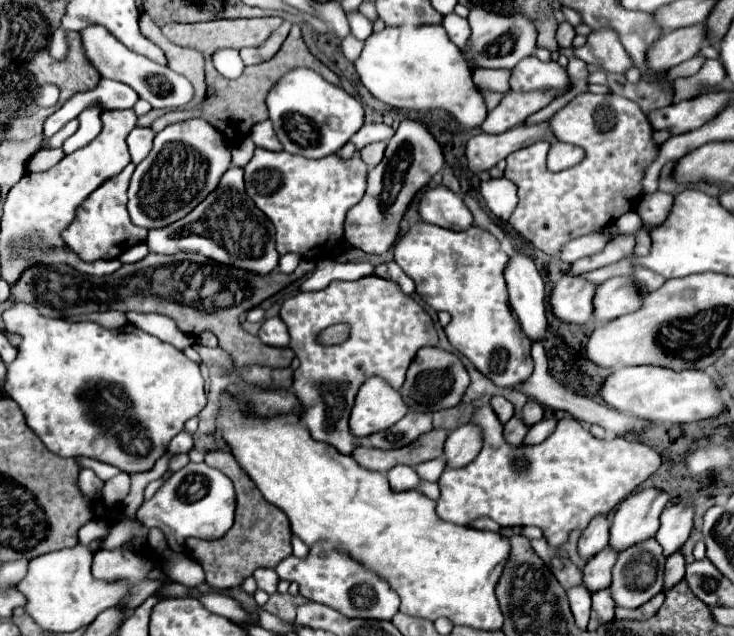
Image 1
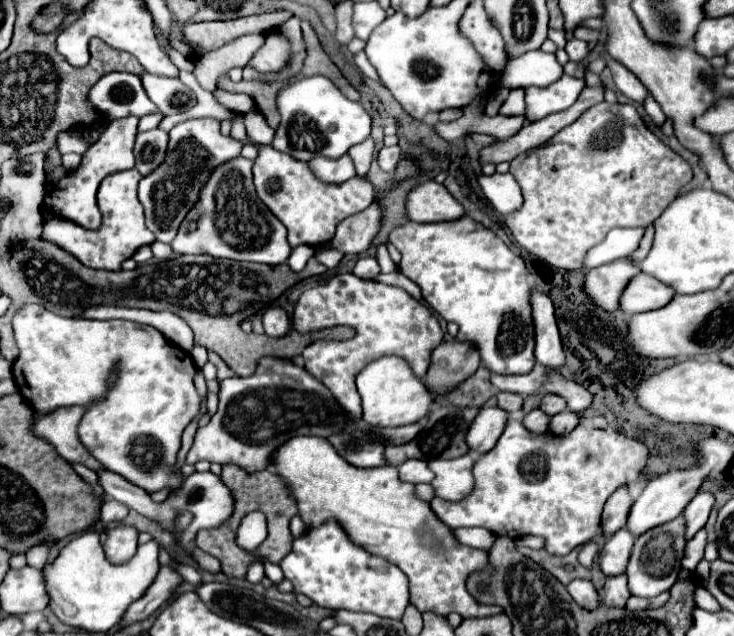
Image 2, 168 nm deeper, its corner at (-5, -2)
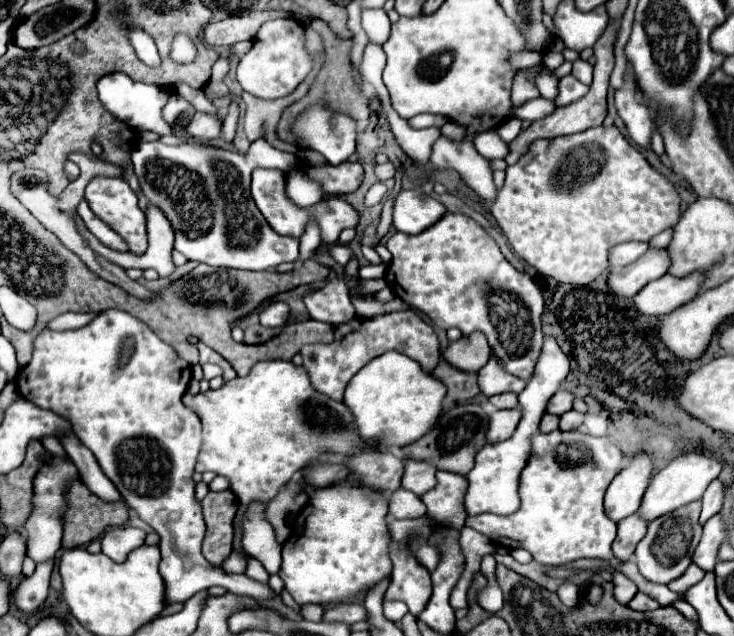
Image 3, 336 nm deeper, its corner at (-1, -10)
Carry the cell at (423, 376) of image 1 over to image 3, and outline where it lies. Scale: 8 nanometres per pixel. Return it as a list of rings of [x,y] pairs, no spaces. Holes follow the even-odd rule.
[[[474,332],[470,336],[462,336],[456,342],[450,342],[444,350],[446,360],[466,372],[478,372],[490,358],[490,346],[482,332]]]

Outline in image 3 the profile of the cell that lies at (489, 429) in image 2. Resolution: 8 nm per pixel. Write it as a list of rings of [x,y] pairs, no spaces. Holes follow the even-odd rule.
[[[520,408],[496,410],[490,416],[490,436],[488,436],[488,442],[502,442],[502,440],[510,438],[514,434],[520,418],[522,418],[522,410]]]

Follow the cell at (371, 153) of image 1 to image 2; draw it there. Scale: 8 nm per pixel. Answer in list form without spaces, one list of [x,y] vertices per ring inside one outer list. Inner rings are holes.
[[[384,146],[380,152],[378,152],[378,166],[384,170],[384,172],[392,172],[400,160],[400,148],[398,146]]]

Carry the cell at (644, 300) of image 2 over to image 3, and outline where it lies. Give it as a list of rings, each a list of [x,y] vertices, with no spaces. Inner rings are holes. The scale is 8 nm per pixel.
[[[694,272],[686,278],[666,274],[646,284],[636,294],[636,308],[646,316],[664,316],[668,312],[674,312],[680,304],[686,304],[696,298],[702,290],[702,284],[702,272]]]

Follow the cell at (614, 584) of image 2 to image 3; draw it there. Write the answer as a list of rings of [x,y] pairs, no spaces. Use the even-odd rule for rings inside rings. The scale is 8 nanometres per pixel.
[[[614,570],[614,594],[616,594],[616,600],[620,604],[628,604],[634,598],[636,592],[638,592],[636,584],[628,576],[624,576],[620,570]]]

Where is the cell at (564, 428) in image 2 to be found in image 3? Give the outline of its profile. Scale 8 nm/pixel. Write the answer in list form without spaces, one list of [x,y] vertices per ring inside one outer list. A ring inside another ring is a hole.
[[[570,410],[570,412],[562,414],[562,418],[560,418],[560,430],[576,430],[582,422],[584,422],[584,414],[576,412],[576,410]]]

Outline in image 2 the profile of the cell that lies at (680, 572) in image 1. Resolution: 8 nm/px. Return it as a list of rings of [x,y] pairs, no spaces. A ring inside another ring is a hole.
[[[702,528],[692,540],[686,542],[684,558],[682,558],[682,570],[694,572],[694,568],[698,566],[698,562],[700,562],[702,556],[704,556],[704,546],[706,546],[706,530]]]

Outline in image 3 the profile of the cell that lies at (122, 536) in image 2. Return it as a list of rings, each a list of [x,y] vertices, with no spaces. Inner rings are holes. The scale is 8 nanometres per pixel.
[[[124,526],[124,528],[114,528],[114,530],[108,530],[100,544],[102,544],[102,552],[112,558],[114,562],[124,562],[126,556],[144,544],[144,538],[146,538],[146,532],[140,530],[140,528],[132,528],[132,526]]]

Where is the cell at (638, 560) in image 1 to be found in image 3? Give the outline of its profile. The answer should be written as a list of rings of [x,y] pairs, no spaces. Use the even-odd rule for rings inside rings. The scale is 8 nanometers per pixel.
[[[690,502],[674,512],[668,512],[648,524],[648,534],[640,540],[636,548],[636,564],[642,572],[644,578],[658,582],[658,584],[668,584],[684,574],[684,570],[692,562],[692,554],[700,542],[702,526],[698,522],[702,502]]]

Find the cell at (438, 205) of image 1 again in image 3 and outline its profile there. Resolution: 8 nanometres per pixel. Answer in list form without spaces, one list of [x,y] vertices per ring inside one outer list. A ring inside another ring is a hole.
[[[402,190],[392,206],[392,226],[404,234],[420,234],[440,220],[446,208],[420,190]]]

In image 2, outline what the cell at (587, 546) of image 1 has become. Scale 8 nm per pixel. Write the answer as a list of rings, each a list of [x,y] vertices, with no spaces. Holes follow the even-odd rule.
[[[618,488],[618,492],[614,492],[606,500],[602,512],[602,524],[600,524],[604,536],[610,536],[626,526],[630,506],[632,506],[632,498],[628,494],[628,488]]]

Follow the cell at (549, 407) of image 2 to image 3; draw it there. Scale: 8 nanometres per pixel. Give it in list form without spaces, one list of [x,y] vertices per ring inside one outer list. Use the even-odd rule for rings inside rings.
[[[556,392],[552,398],[550,398],[550,404],[548,404],[548,412],[550,414],[564,414],[568,410],[572,410],[572,402],[574,402],[574,394],[572,392]]]

